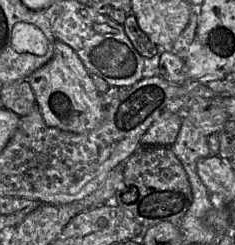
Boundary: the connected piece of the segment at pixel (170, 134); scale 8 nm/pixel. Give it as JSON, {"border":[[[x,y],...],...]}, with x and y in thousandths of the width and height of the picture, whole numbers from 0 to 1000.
{"border":[[[783,457],[694,461],[596,567],[596,596],[728,596],[757,551]]]}

